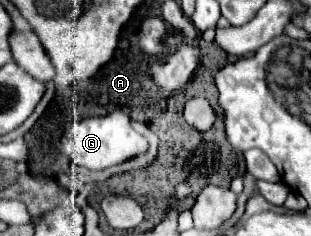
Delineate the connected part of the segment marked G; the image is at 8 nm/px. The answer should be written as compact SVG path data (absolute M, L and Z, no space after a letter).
M112 112L106 116L94 116L86 118L78 124L74 124L66 134L64 134L64 154L66 158L76 164L84 166L90 170L104 170L110 166L116 166L120 162L126 162L128 158L146 152L148 142L144 136L140 136L132 126L130 126L130 116L124 112Z

